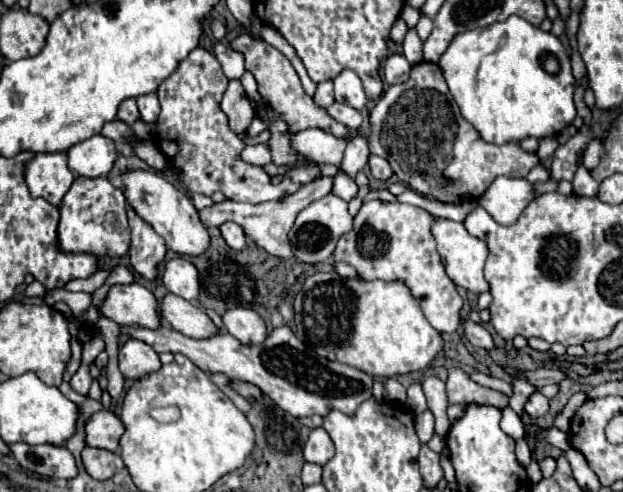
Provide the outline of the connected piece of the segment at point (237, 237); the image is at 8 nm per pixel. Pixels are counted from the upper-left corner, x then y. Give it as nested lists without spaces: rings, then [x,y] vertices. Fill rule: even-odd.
[[[223,223],[221,225],[221,235],[223,239],[227,241],[227,245],[235,251],[243,251],[247,247],[247,235],[245,235],[245,229],[239,227],[237,223]]]

